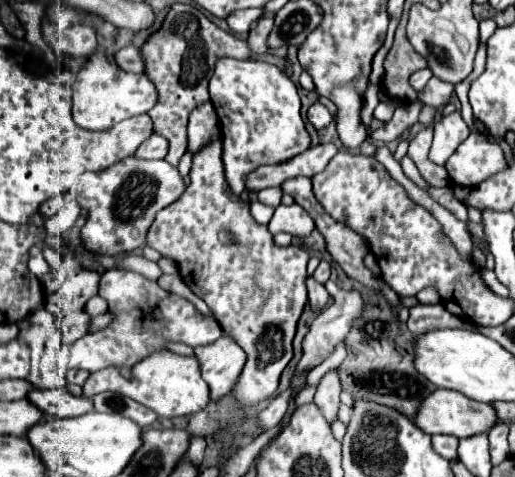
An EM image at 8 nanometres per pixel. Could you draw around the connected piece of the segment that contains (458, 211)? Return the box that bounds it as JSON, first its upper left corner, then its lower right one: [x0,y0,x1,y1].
[429,185,467,221]

